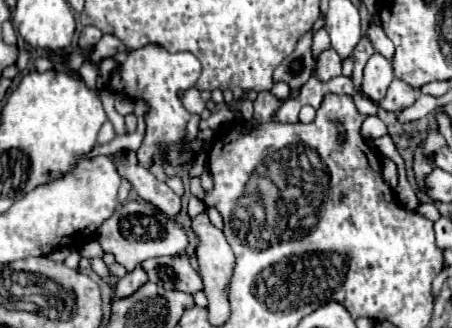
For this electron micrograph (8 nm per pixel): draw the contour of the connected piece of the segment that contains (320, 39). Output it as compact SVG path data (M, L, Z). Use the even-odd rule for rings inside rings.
M326 29L316 31L316 33L314 33L314 41L312 41L312 53L314 53L314 57L316 57L320 51L328 49L328 47L330 47L330 41L328 41Z

